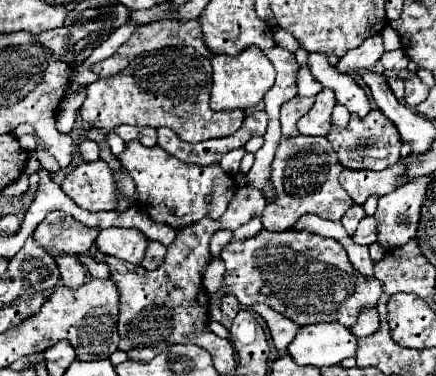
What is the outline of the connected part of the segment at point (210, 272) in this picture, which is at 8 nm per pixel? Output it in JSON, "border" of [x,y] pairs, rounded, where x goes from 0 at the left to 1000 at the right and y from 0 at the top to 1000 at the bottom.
{"border":[[[486,691],[472,713],[472,729],[468,729],[468,766],[477,782],[491,782],[505,761],[514,739],[514,697],[509,691]]]}

